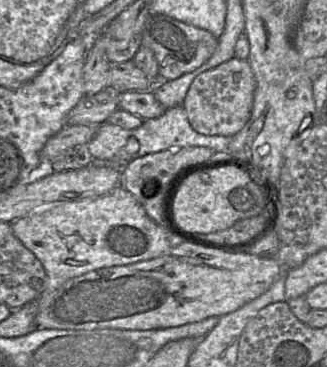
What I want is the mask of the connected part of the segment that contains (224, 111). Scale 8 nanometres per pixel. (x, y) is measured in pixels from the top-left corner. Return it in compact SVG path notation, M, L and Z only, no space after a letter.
M234 57L198 75L191 83L182 106L196 132L232 137L250 118L255 89L256 80L248 60Z

